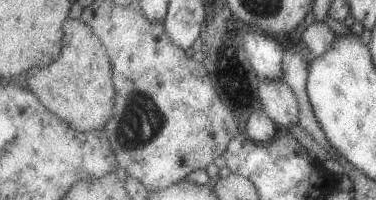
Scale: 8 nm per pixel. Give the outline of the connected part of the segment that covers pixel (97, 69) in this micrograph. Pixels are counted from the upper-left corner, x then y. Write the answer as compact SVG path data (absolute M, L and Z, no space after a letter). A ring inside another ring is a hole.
M66 18L63 23L64 37L60 55L44 67L28 69L28 89L48 111L52 111L72 129L79 132L100 130L108 115L112 115L112 99L116 93L108 55L100 39L80 18Z

